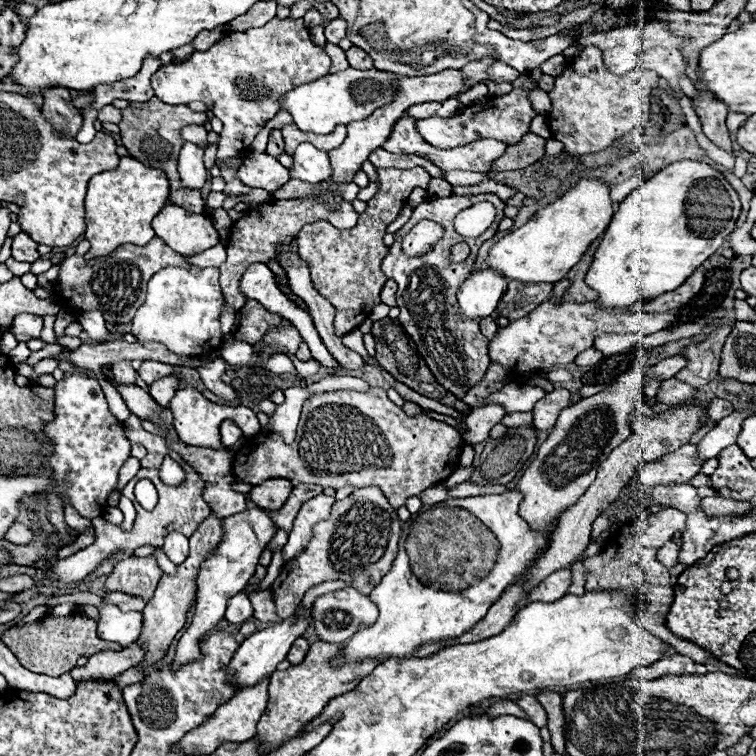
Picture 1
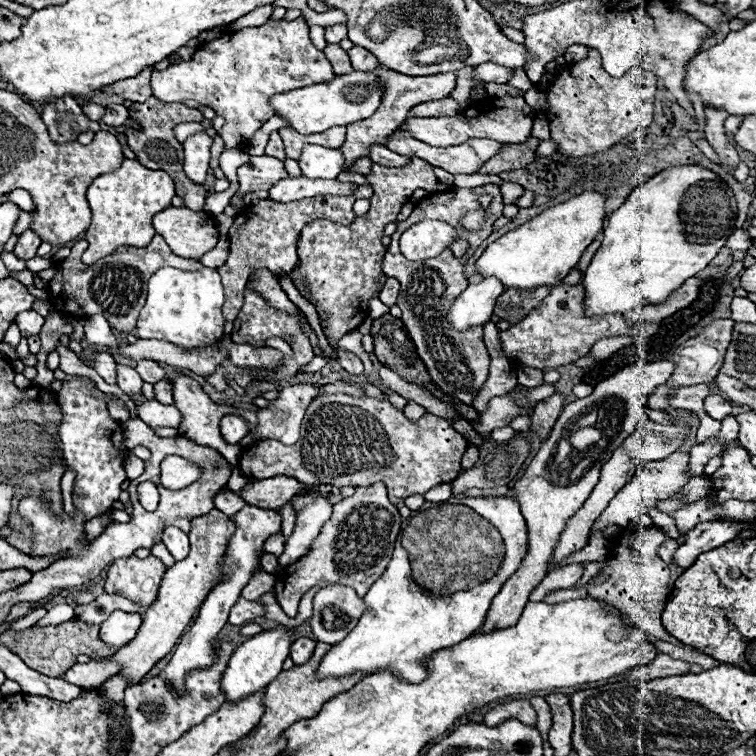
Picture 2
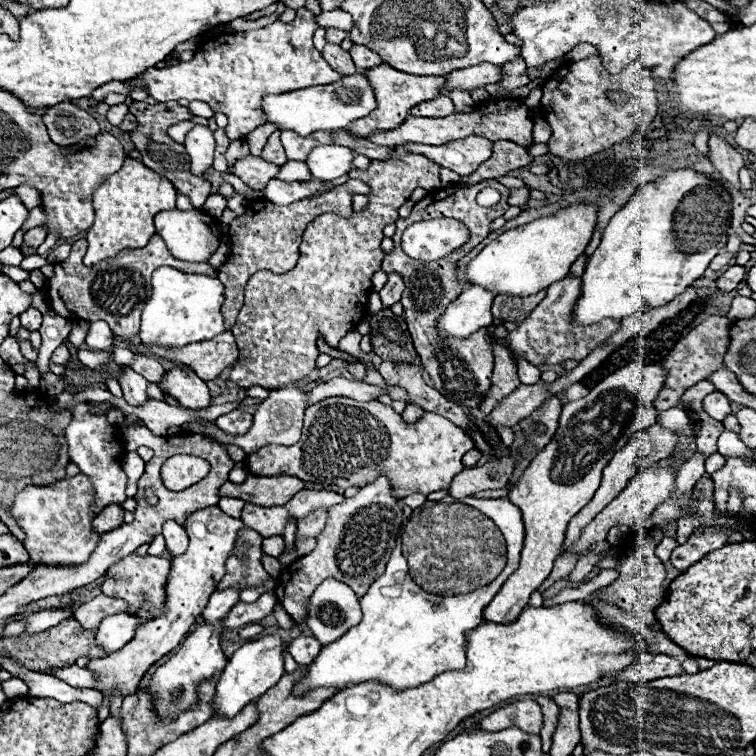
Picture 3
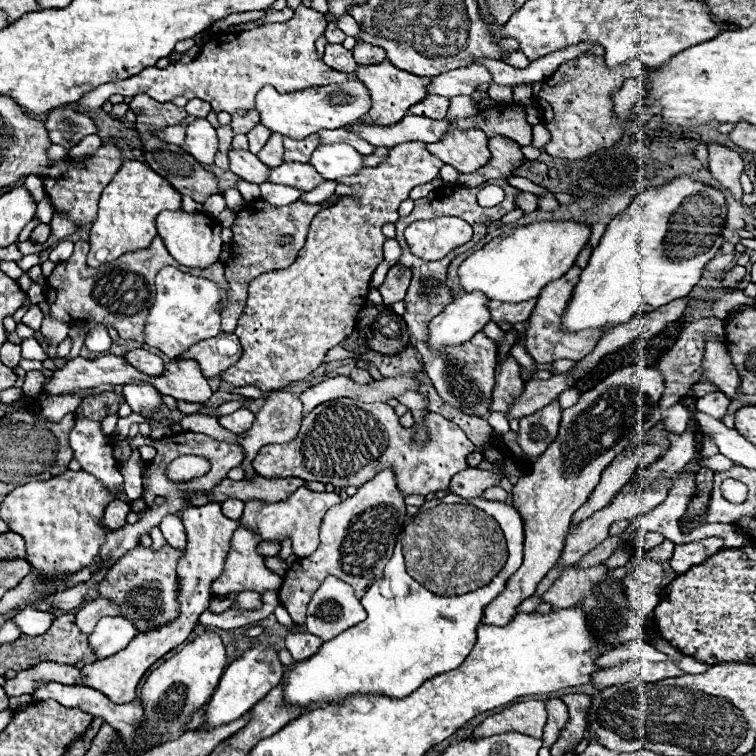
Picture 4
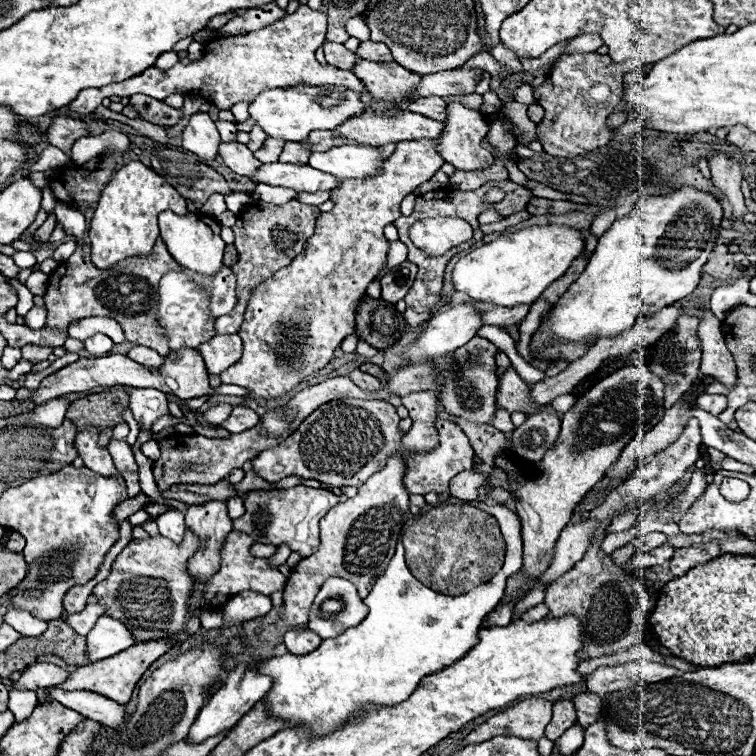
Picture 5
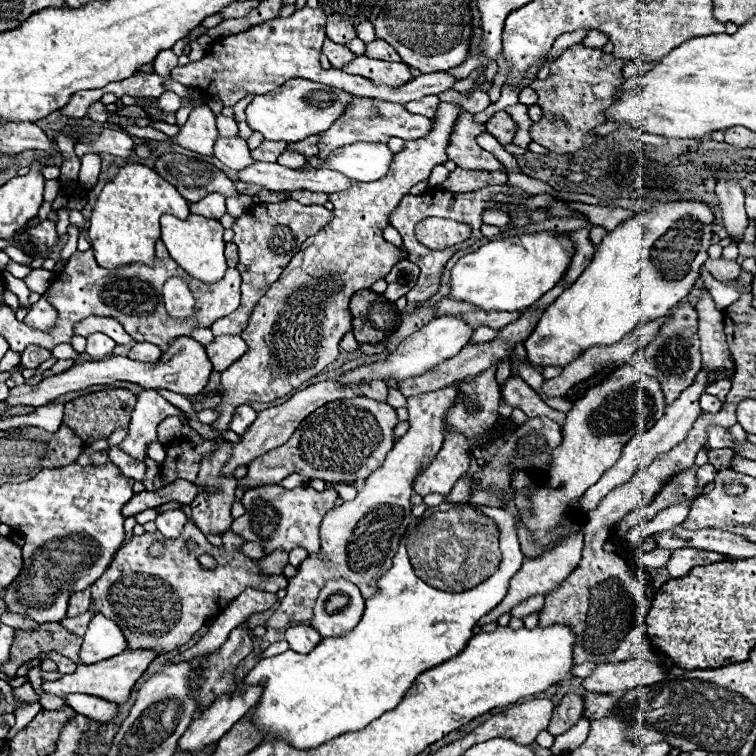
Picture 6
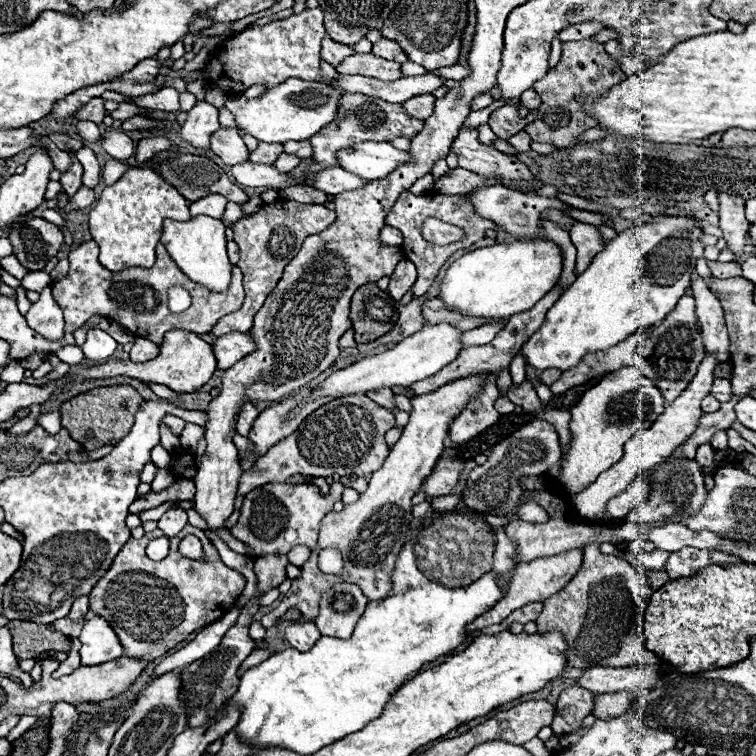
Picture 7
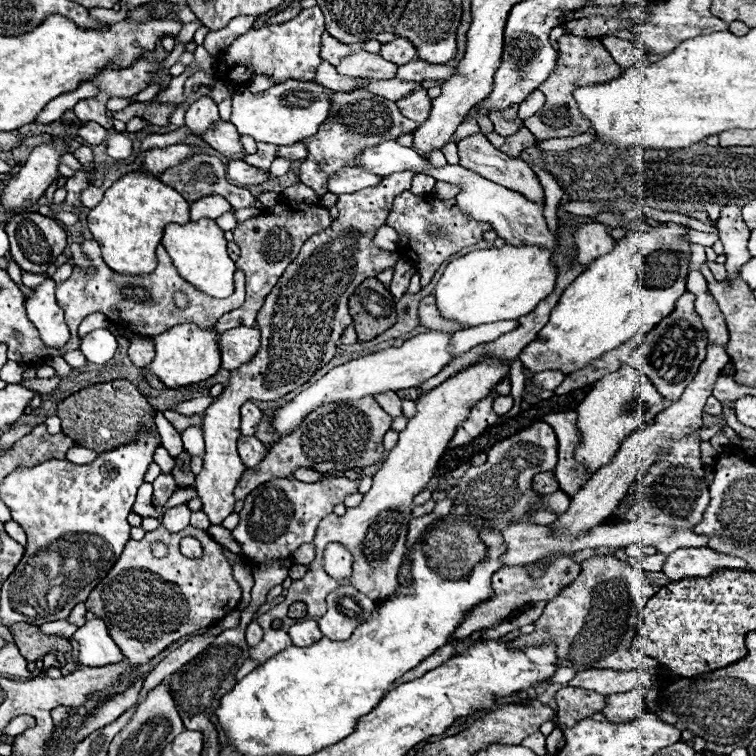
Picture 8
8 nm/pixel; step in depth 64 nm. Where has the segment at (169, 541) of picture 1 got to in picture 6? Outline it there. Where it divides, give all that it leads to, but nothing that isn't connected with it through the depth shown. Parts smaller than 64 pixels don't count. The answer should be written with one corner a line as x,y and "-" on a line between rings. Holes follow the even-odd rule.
170,510
170,512
162,512
158,518
156,518
156,526
158,530
166,536
166,538
176,538
180,536
184,524
188,522
186,514
182,510

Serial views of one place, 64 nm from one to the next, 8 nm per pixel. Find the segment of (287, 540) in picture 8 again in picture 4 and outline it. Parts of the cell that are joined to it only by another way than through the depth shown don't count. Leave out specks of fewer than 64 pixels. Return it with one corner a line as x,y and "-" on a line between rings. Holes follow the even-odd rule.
298,488
292,492
286,500
282,502
262,502
262,500
248,500
244,514
240,518
242,528
254,528
258,534
272,534
274,542
284,540
290,534
292,540
292,550
298,558
310,556
320,540
318,540
318,528
324,512
340,502
340,496
336,492
314,492
310,488

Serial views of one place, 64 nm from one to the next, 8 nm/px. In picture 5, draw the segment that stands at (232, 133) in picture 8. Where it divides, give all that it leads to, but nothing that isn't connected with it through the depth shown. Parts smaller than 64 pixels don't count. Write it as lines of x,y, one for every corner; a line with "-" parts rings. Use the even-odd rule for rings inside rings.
232,140
232,142
220,142
218,156
222,156
224,164
232,172
242,174
242,176
250,176
250,172
256,170
262,164
260,160
256,160
252,156
252,152
246,148
246,144
240,144
236,140

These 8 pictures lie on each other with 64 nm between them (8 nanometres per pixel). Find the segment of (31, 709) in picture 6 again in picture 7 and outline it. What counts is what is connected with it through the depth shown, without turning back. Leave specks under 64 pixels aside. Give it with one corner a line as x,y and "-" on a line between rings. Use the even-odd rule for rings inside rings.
22,716
22,718
20,718
20,722
18,722
18,726
8,734
8,738
6,738
6,740
8,740
8,742
14,742
22,732
26,732
28,728
32,728
34,724
36,724
36,718
32,718
32,716

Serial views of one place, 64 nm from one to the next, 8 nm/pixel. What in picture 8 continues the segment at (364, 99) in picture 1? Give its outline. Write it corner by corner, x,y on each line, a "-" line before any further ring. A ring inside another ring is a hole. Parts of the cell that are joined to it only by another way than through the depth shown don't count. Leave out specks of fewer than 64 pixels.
286,80
280,82
264,92
250,92
238,90
232,98
232,116
230,122
238,128
240,136
250,136
256,142
276,144
276,146
290,146
302,142
302,138
316,134
322,120
328,116
330,110
330,92
324,86
314,82
300,82
300,80

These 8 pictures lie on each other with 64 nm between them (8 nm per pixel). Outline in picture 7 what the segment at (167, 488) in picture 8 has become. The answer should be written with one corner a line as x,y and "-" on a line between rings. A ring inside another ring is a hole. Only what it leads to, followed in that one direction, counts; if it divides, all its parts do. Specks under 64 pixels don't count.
158,469
156,476
151,483
152,491
160,492
173,484
175,480
175,476
171,473
171,471
168,471
168,469

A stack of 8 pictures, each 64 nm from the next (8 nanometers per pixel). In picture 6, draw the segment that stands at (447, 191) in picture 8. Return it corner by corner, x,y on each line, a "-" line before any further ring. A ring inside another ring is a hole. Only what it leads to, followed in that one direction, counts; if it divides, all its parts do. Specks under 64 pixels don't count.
456,168
448,174
448,178
438,184
440,190
448,192
474,192
484,186
500,186
506,184
506,174
504,172
476,172
476,170
462,170

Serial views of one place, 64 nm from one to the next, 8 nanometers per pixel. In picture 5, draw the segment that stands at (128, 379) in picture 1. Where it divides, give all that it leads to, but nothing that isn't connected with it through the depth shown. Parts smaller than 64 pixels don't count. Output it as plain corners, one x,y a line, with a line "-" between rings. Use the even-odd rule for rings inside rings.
134,388
130,392
130,410
140,430
148,430
150,434
152,434
152,424
158,418
170,414
166,396
156,388

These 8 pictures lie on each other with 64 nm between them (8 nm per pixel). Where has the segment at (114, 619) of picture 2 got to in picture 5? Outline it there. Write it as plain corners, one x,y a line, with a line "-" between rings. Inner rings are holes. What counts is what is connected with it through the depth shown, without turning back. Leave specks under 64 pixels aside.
100,616
86,636
86,658
88,662
98,662
108,656
130,648
134,644
130,630
110,616

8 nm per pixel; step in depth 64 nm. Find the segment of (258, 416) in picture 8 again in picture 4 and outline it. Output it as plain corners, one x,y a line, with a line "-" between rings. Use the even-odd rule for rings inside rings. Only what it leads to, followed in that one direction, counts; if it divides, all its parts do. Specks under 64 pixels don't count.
240,408
234,414
220,418
218,422
220,422
222,428
226,428
226,430
230,430
234,434
242,434
242,432
246,432
254,424
254,420
256,420
256,414
252,414
246,408

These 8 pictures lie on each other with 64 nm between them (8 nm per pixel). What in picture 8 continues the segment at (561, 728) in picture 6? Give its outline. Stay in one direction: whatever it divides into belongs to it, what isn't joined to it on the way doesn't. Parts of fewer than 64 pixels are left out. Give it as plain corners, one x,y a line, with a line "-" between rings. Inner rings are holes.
564,686
556,692
558,704
558,726
572,726
584,716
602,712
606,706
606,696
596,692
584,692
574,686

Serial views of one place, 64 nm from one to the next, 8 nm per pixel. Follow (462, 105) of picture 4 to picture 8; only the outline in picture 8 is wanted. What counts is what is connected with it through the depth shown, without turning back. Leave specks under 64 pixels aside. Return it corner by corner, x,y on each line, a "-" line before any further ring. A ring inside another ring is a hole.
474,134
474,136
468,136
464,140
458,142
458,152
460,152
460,166
464,168
470,168
474,172
478,172
480,176
504,186
504,188
510,188
510,190
516,190
520,192
522,196
526,196
528,200
536,202
536,204
544,204
544,190
542,190
542,184
538,180
538,176
530,170
530,166
524,162
524,160
518,160
518,158
510,158
510,156
504,156
498,148
494,148
486,136
482,134

